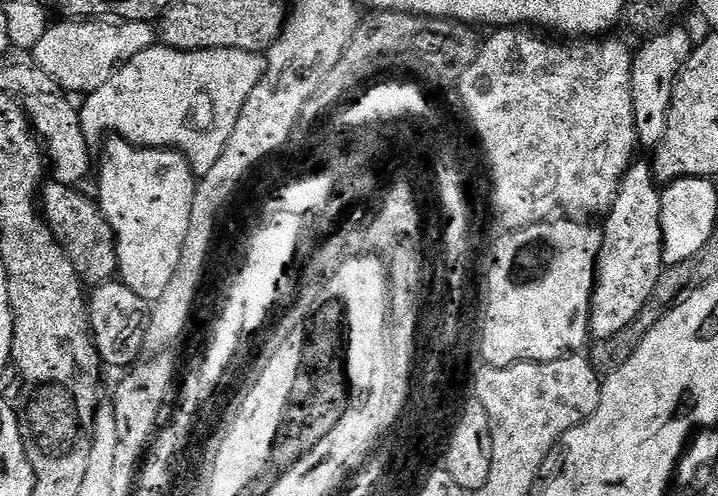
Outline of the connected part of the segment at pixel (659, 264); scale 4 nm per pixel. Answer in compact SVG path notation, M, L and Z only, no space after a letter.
M633 162L620 181L620 189L614 198L612 207L606 213L608 221L602 224L604 237L600 253L596 259L596 275L592 285L592 305L588 308L588 330L596 340L605 340L618 330L626 330L634 318L638 318L638 310L646 306L646 298L658 286L658 278L665 270L664 239L662 238L662 222L660 221L661 189L652 178L651 163Z

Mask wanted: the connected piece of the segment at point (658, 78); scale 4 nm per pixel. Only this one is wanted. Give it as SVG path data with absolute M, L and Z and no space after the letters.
M684 28L660 30L655 33L639 49L635 49L632 57L632 102L636 142L641 149L654 150L662 142L662 134L666 134L666 122L670 114L670 106L676 89L676 79L680 70L692 56L694 39Z

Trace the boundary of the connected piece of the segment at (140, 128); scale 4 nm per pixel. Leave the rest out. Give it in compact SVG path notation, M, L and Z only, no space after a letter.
M161 47L159 51L164 72L118 70L98 90L83 97L84 105L78 108L82 134L92 146L111 134L138 148L171 148L188 159L193 172L209 172L222 158L250 90L264 77L265 57L242 50L182 52Z

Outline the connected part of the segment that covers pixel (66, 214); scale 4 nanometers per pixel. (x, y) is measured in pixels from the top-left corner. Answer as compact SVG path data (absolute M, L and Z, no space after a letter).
M48 182L43 185L39 193L38 204L49 230L70 258L81 281L92 280L93 285L98 285L117 275L116 235L113 234L108 219L100 211L99 203L88 194L80 200L83 194L79 187L71 184Z

